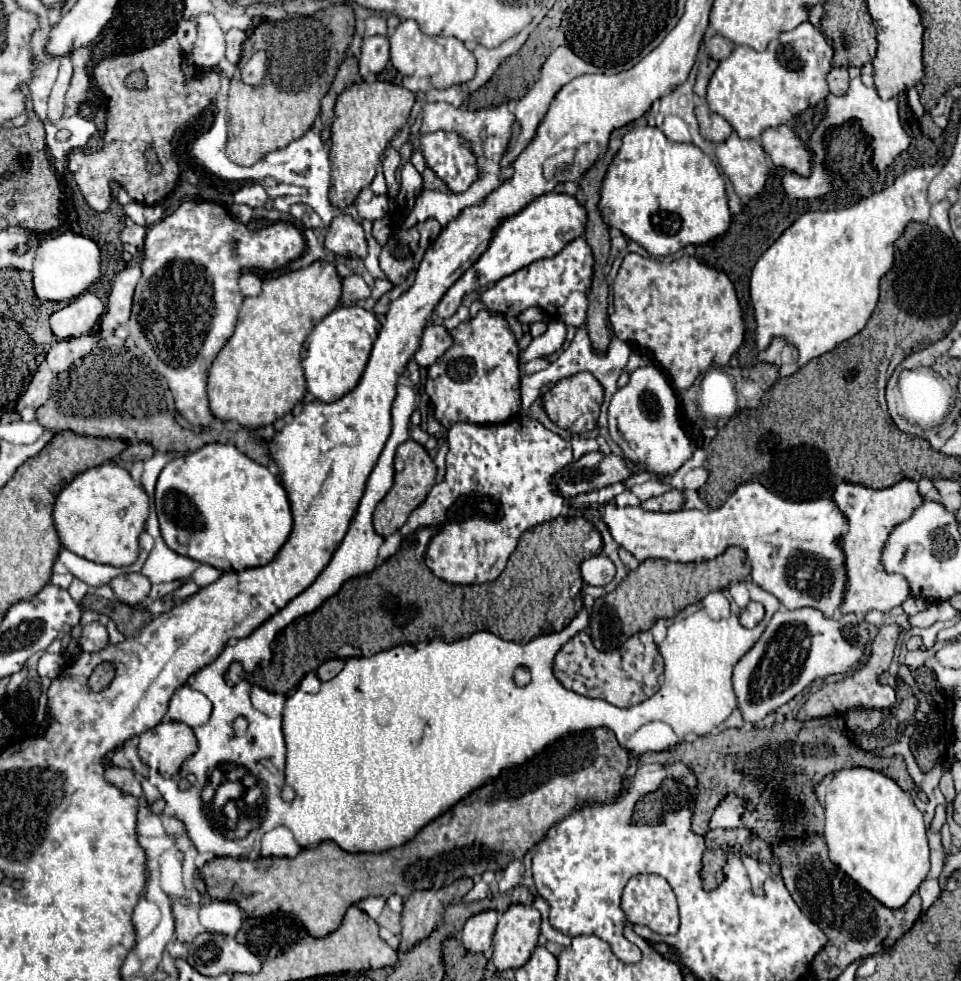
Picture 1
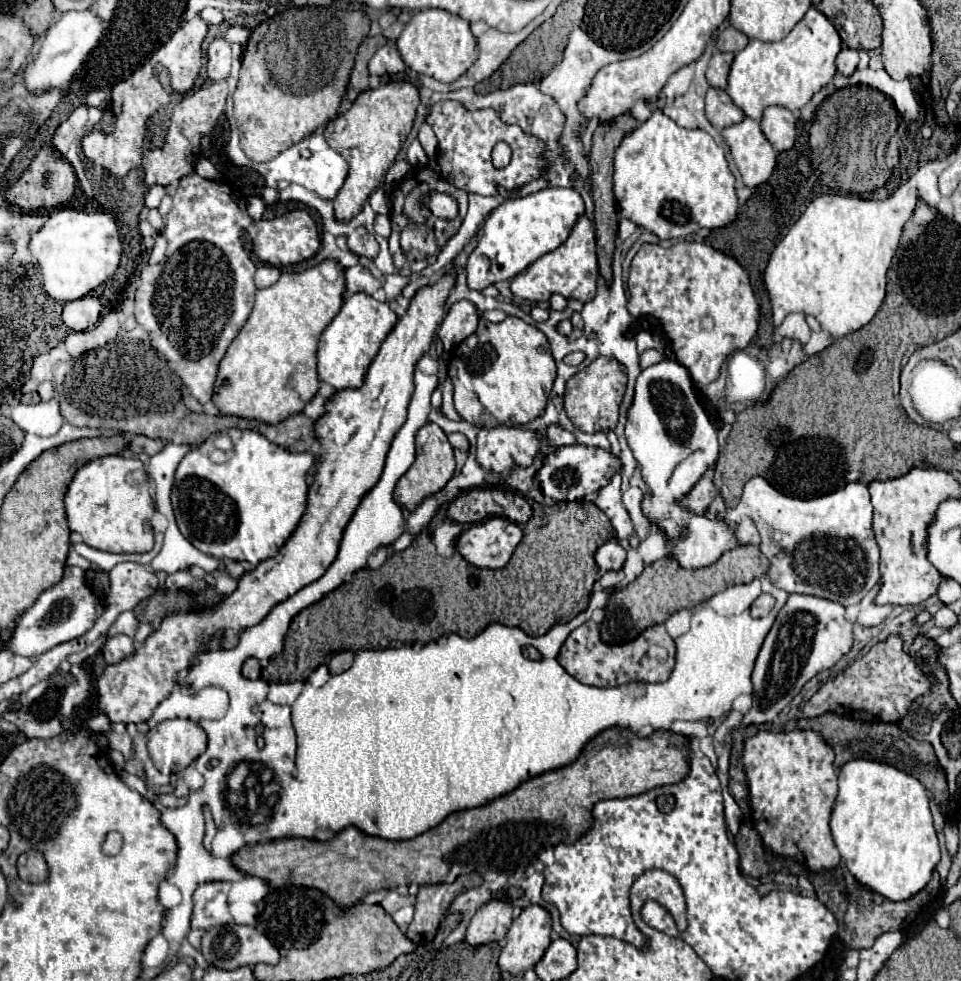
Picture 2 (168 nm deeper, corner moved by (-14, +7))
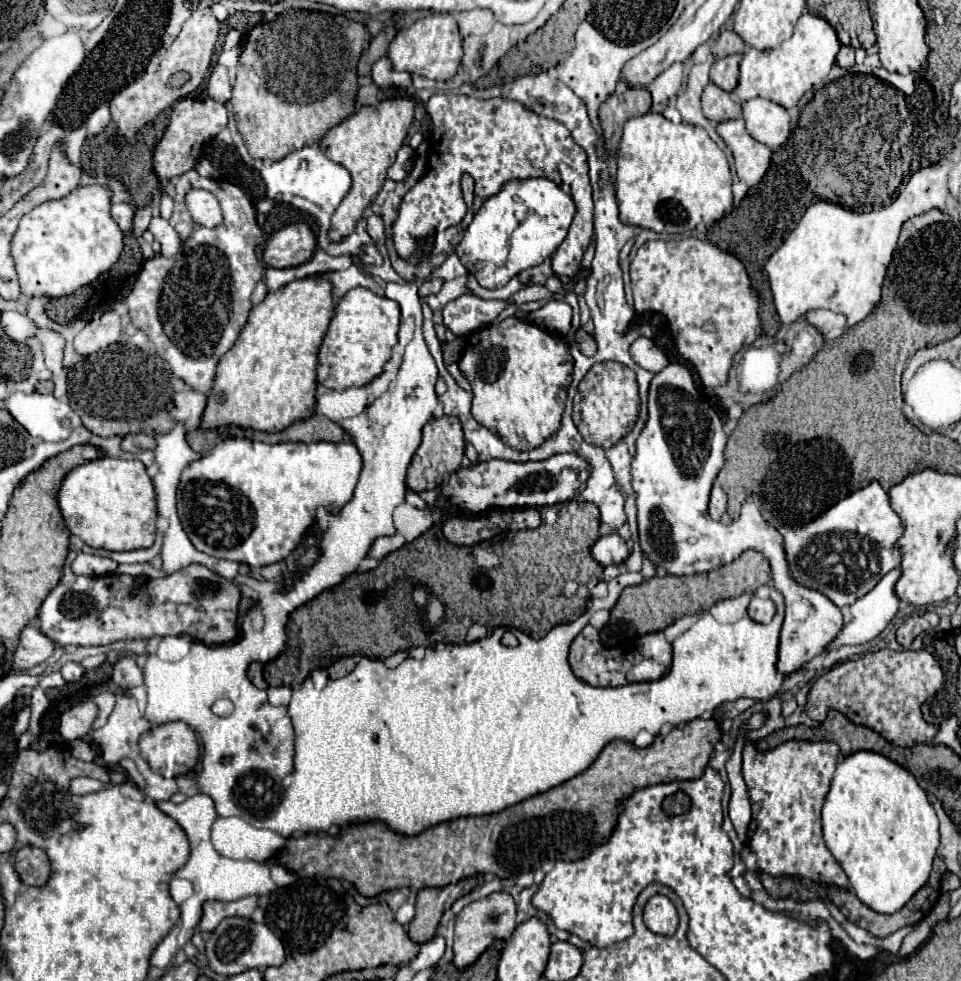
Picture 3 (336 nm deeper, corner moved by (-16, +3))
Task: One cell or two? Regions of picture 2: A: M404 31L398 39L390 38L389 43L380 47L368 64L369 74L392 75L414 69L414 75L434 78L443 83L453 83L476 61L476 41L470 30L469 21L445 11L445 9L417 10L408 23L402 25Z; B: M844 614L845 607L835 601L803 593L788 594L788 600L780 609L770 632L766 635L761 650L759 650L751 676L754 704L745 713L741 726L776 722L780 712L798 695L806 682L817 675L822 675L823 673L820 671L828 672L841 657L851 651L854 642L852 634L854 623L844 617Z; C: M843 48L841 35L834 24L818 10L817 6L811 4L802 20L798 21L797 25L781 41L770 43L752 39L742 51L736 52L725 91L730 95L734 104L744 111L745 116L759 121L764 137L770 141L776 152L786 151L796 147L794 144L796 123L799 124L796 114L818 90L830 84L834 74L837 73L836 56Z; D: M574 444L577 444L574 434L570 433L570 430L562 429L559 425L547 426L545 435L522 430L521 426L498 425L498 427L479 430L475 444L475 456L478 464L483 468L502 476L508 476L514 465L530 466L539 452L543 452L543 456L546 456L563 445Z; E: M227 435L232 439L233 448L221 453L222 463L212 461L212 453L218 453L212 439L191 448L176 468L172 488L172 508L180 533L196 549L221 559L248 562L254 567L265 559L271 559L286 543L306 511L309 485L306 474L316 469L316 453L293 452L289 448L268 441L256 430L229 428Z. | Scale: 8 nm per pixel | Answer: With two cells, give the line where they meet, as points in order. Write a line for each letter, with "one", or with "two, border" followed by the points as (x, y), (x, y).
A: two, border (394, 39), (395, 46), (408, 70)
B: one
C: two, border (796, 113), (785, 106), (776, 104), (768, 106), (762, 112), (759, 120)
D: one
E: one

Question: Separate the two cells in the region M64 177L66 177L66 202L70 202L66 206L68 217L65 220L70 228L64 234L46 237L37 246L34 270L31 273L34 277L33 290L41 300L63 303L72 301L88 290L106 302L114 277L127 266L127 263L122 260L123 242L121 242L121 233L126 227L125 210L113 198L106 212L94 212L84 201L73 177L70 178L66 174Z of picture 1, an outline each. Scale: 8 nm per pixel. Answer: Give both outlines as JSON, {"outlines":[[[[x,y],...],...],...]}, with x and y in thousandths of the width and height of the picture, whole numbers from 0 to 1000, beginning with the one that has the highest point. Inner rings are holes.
{"outlines":[[[[67,177],[67,180],[69,180],[69,206],[73,206],[73,208],[69,210],[71,221],[68,222],[73,230],[72,235],[78,236],[82,239],[82,241],[88,241],[93,245],[100,246],[105,258],[104,282],[99,288],[94,291],[92,297],[101,300],[106,307],[110,308],[113,298],[116,297],[119,282],[132,271],[132,268],[127,265],[128,247],[126,247],[126,238],[129,231],[131,231],[130,223],[132,223],[132,220],[130,214],[128,214],[128,210],[118,202],[116,204],[116,210],[113,210],[114,212],[112,212],[110,216],[98,216],[98,214],[92,211],[89,205],[87,205],[87,201],[85,201],[85,198],[81,195],[80,188],[76,185],[76,180],[73,181],[73,179],[69,177]]],[[[69,235],[58,242],[48,242],[39,251],[37,263],[35,263],[34,296],[43,306],[75,307],[104,282],[105,258],[100,246],[93,245],[88,241],[82,241],[78,236]]]]}

